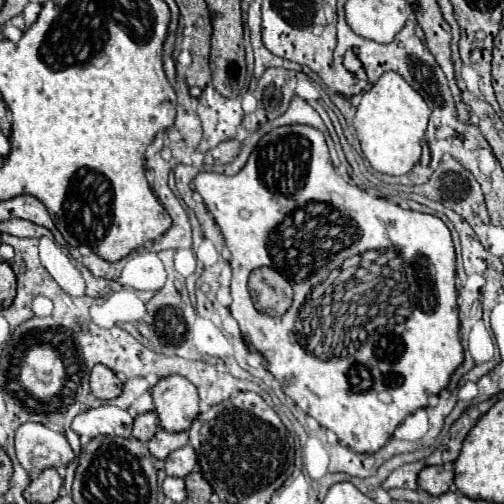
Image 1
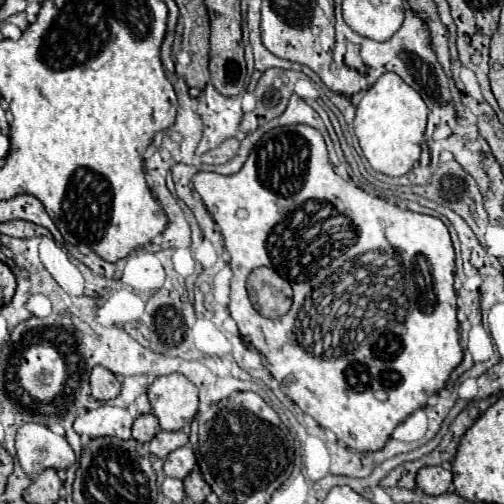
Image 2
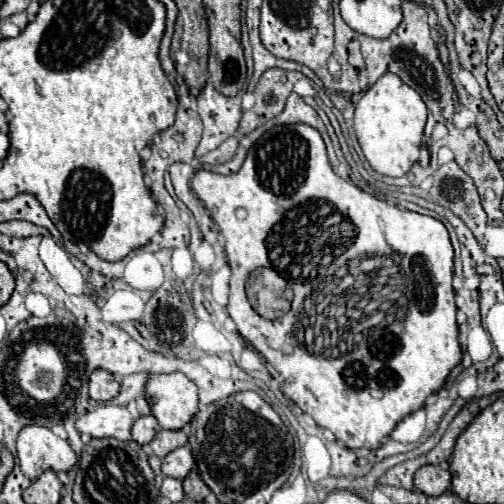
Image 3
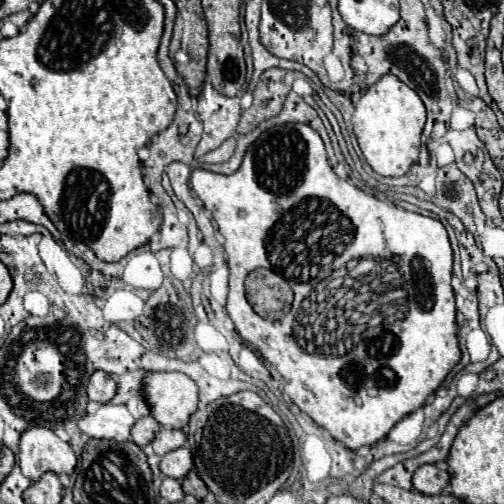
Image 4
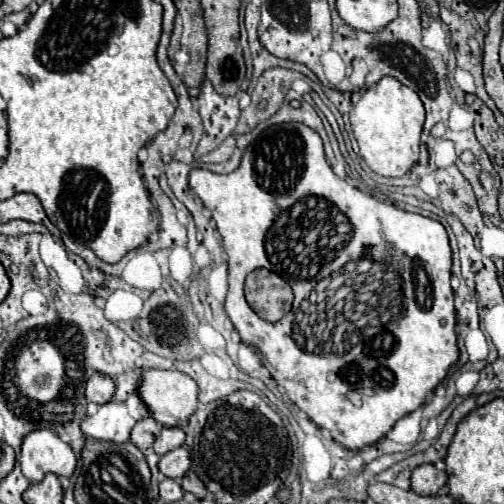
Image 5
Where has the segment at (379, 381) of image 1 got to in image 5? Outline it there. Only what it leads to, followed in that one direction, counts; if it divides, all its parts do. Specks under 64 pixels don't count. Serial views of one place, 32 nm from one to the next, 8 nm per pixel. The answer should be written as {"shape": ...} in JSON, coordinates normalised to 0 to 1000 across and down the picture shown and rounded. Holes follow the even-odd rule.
{"shape":[[[571,242],[571,246],[560,246],[556,254],[532,254],[508,282],[500,282],[488,294],[480,325],[460,345],[425,345],[417,337],[385,333],[377,341],[377,373],[393,385],[393,393],[405,401],[405,409],[421,421],[421,433],[429,433],[433,460],[444,476],[440,484],[444,484],[444,496],[452,504],[452,532],[456,532],[456,548],[452,548],[456,552],[456,575],[452,575],[452,587],[448,587],[448,619],[452,619],[468,659],[476,663],[480,679],[500,683],[508,694],[516,694],[524,726],[532,730],[540,750],[552,758],[552,766],[567,774],[571,790],[599,817],[607,817],[635,849],[655,853],[659,869],[667,877],[675,877],[679,885],[687,885],[694,893],[714,893],[718,885],[734,885],[734,881],[750,877],[754,869],[762,869],[766,857],[782,845],[786,833],[794,833],[798,825],[821,817],[825,810],[833,810],[841,802],[849,778],[857,778],[881,754],[893,726],[901,726],[909,718],[913,694],[909,694],[909,683],[905,683],[905,615],[901,615],[901,583],[897,583],[897,571],[893,571],[897,496],[893,496],[893,484],[889,484],[885,452],[869,437],[806,421],[806,417],[786,413],[782,405],[770,405],[770,401],[754,401],[742,389],[722,385],[710,373],[683,361],[679,353],[671,353],[647,321],[643,290],[639,290],[639,278],[635,278],[631,262],[623,262],[607,246]],[[508,532],[532,532],[532,536],[548,540],[552,548],[560,548],[567,556],[579,552],[579,575],[583,575],[579,615],[575,615],[575,623],[567,623],[548,643],[528,639],[516,627],[508,627],[488,599],[486,556],[490,546]],[[679,687],[683,690],[687,687],[706,687],[706,690],[683,698]],[[706,714],[710,714],[710,738],[698,730],[698,722]],[[706,742],[710,742],[710,770],[706,770]],[[694,774],[714,782],[714,806],[706,806],[690,790]]]}

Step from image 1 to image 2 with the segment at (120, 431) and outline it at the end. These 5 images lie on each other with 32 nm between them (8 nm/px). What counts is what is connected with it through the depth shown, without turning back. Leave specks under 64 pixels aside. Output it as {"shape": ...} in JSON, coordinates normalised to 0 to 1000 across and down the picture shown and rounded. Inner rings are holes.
{"shape":[[[202,802],[190,813],[175,813],[159,821],[147,833],[147,853],[159,865],[175,869],[194,869],[194,865],[234,865],[242,873],[258,869],[258,849],[262,849],[266,829],[250,810]]]}

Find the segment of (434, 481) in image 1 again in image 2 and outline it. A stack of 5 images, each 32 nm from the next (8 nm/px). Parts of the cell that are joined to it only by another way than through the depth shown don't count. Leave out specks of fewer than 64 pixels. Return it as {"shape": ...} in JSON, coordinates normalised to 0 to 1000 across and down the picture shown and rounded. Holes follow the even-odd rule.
{"shape":[[[841,925],[829,944],[825,960],[833,972],[841,972],[853,984],[869,984],[893,972],[897,964],[897,937],[881,933],[877,925]]]}

